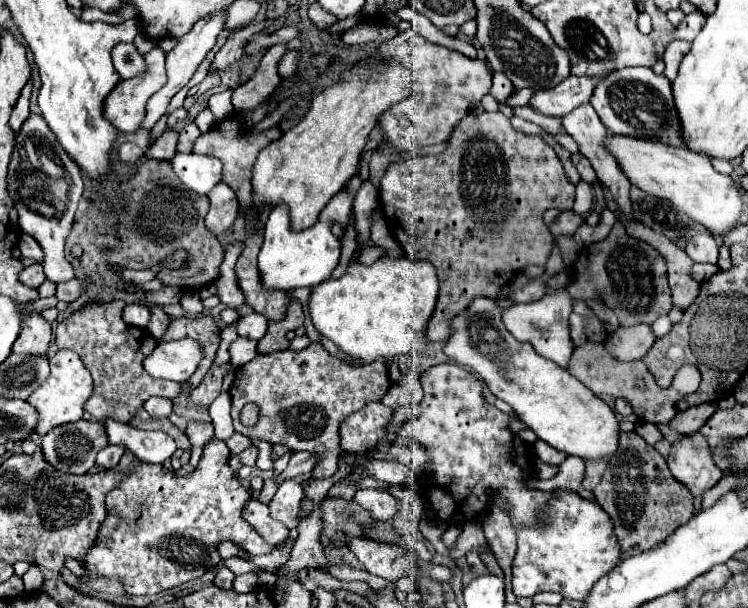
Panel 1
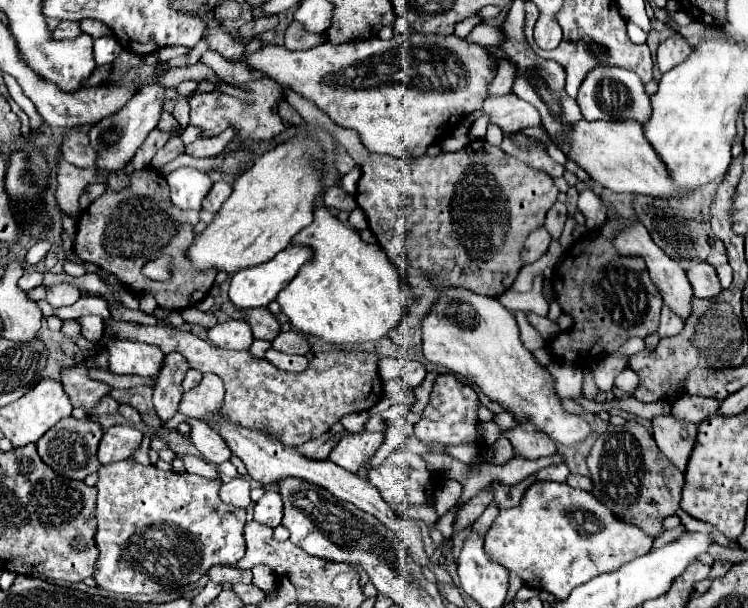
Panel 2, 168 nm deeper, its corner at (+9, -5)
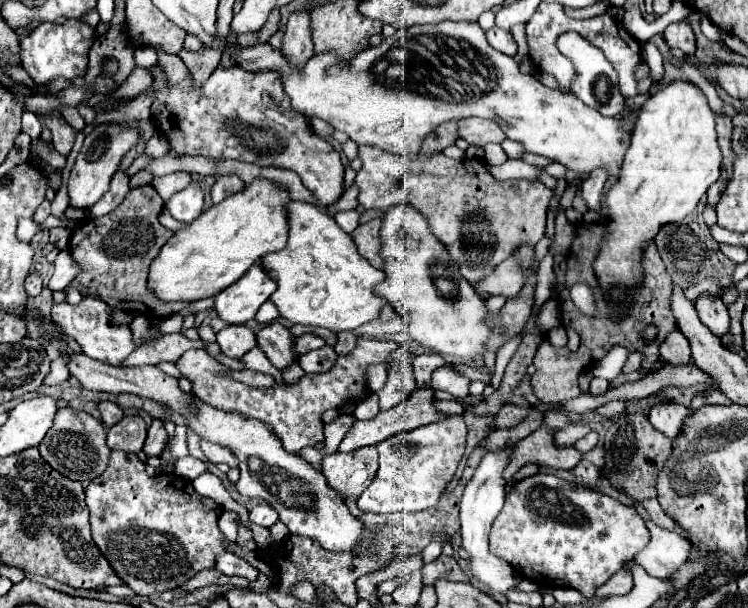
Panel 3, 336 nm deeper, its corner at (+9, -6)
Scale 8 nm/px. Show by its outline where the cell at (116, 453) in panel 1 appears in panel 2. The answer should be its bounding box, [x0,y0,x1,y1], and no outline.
[98,425,142,465]

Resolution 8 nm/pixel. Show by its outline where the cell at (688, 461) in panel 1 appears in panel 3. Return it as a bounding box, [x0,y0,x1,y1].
[648,402,690,442]

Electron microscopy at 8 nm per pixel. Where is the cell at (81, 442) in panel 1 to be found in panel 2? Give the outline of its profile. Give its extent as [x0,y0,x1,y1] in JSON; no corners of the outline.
[36,417,104,479]

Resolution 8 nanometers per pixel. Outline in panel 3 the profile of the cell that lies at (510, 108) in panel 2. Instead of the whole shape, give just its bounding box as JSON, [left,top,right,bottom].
[460,118,504,146]

